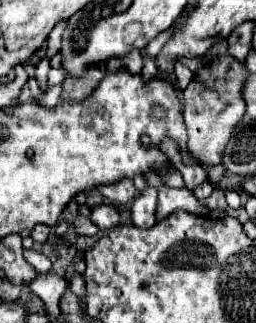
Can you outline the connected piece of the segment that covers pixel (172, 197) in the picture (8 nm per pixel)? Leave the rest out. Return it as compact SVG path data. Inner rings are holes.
M164 186L160 192L158 192L158 208L156 208L156 222L164 220L168 214L172 214L174 210L186 210L186 212L192 212L192 214L208 214L210 208L206 204L202 204L190 190L186 188L180 188L180 190L174 190L174 188L168 188Z

